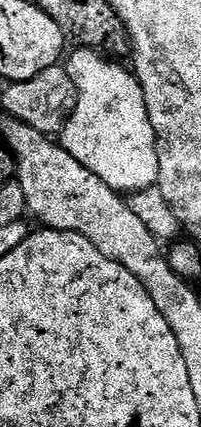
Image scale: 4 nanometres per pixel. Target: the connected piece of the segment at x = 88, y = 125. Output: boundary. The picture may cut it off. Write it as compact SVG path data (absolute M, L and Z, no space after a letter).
M77 49L67 59L67 70L77 90L77 108L65 123L59 142L72 162L86 166L118 193L146 191L157 186L157 134L147 113L147 101L136 75L128 66L96 49Z

